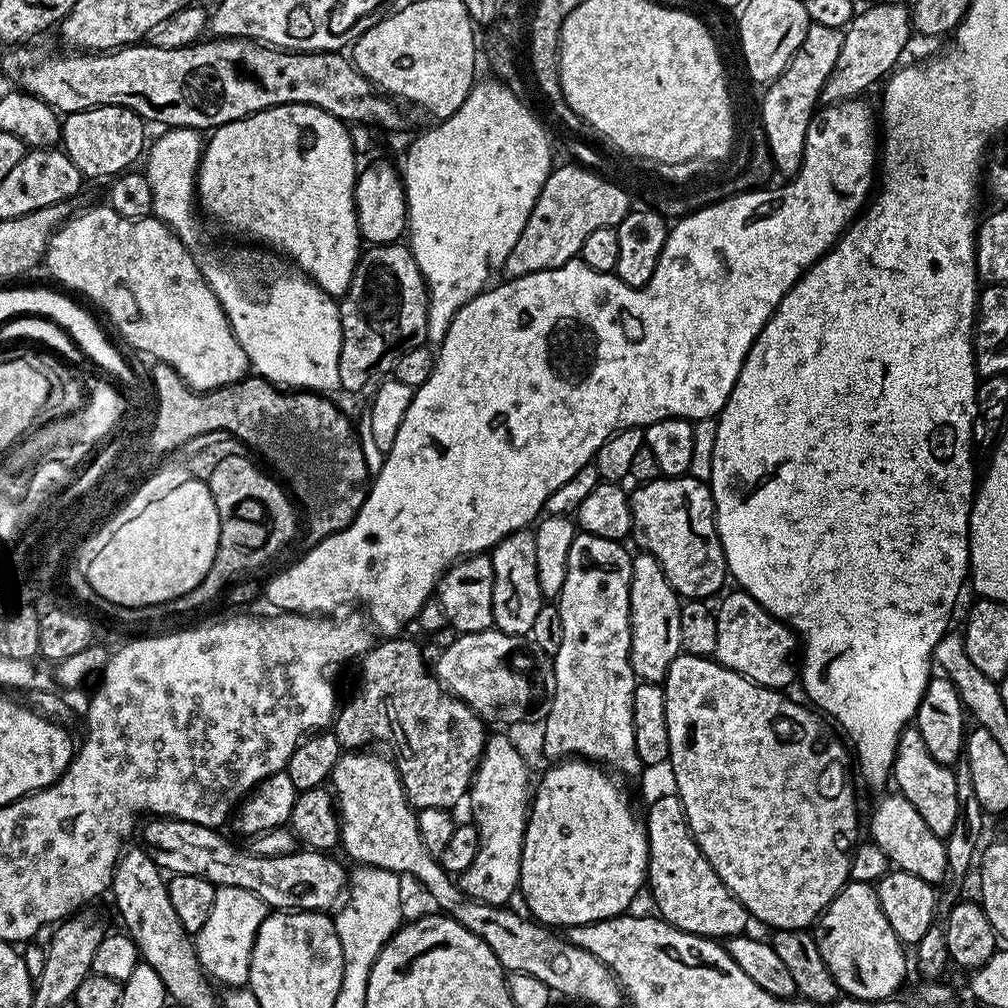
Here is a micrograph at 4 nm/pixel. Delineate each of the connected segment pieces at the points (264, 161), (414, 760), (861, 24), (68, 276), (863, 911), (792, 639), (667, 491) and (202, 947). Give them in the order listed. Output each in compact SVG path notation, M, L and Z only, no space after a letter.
M309 104L274 106L273 108L250 114L244 120L235 120L215 129L209 135L212 137L209 140L207 137L206 143L203 145L200 157L200 171L196 173L196 195L199 207L205 217L208 215L214 223L221 224L228 232L237 232L238 235L245 236L248 239L245 241L267 246L273 253L279 254L289 261L292 259L297 264L293 265L303 275L314 281L322 291L330 294L333 298L343 296L345 290L350 286L350 278L354 274L356 262L359 260L362 251L362 239L355 210L355 186L358 175L358 165L356 166L356 163L358 163L358 157L356 151L352 149L348 130L349 125L345 121L340 120L337 116L330 115L326 110L322 110L318 106L310 106Z
M384 638L368 649L362 657L360 685L348 701L339 705L334 716L334 731L341 749L364 750L377 740L389 748L408 803L413 809L447 808L455 809L460 799L469 795L480 755L486 743L485 721L466 702L462 702L445 690L430 671L430 664L424 661L420 648L405 638Z
M876 4L865 12L864 9L857 11L848 27L843 29L843 34L838 62L834 62L834 70L830 70L830 78L826 78L826 86L820 91L825 105L863 97L867 88L874 87L876 83L879 85L897 67L896 59L903 54L908 39L914 36L914 29L905 5L903 8L900 4Z
M101 206L101 208L88 208L85 212L77 211L65 224L63 224L56 233L53 234L51 242L48 244L46 253L46 265L52 271L52 276L60 284L65 284L68 288L73 288L76 292L85 292L98 307L104 308L104 312L110 319L116 323L116 328L137 348L140 352L149 352L153 357L153 361L161 364L168 364L178 375L181 380L190 388L195 388L198 392L209 392L215 388L221 388L227 384L233 384L239 380L243 380L249 375L250 365L246 358L246 350L242 350L242 346L238 342L238 338L234 338L230 322L226 318L226 314L222 310L222 306L218 302L218 298L214 294L214 290L210 290L210 286L204 281L204 275L200 272L200 265L197 257L192 257L193 249L189 245L182 243L177 236L172 233L171 228L167 228L164 223L155 218L146 220L131 220L130 218L122 218L122 214L118 214L114 209Z
M857 880L845 884L844 888L833 898L828 909L824 911L814 928L814 937L823 962L833 975L839 991L845 997L854 1000L886 1000L897 995L896 992L904 984L904 975L910 972L910 960L904 957L905 945L890 930L890 922L886 922L886 914L882 914L882 906L876 897L873 885L863 884Z
M735 590L724 601L720 608L715 609L716 621L718 622L718 646L714 657L716 663L731 672L745 676L755 684L761 684L763 688L775 688L777 690L787 689L791 680L795 681L798 676L798 637L788 625L774 618L750 594L743 590Z
M691 475L670 476L633 487L632 536L641 553L655 558L677 596L707 601L729 575L728 563L716 529L712 489Z
M234 886L217 888L214 910L210 910L210 918L206 918L206 926L202 926L202 930L194 936L196 956L205 973L213 981L221 980L224 986L247 985L250 974L250 954L261 919L260 899L250 894L250 890L238 890Z

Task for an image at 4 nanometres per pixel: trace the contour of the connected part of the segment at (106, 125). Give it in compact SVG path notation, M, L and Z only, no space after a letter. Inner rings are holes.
M107 104L97 108L87 108L81 112L70 112L62 120L62 151L74 162L74 166L80 171L81 177L108 176L115 178L122 172L127 172L133 167L136 159L143 157L146 152L146 140L144 144L145 121L139 114L129 108Z

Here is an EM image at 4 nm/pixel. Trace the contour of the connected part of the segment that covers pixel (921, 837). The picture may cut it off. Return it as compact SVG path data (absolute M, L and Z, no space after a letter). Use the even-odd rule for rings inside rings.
M893 794L878 801L868 828L872 831L871 843L879 846L899 871L914 874L933 886L939 885L939 880L949 875L945 841L922 822L922 814L918 814L904 796Z

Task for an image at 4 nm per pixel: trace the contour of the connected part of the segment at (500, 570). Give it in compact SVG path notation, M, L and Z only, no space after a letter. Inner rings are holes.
M535 531L515 532L490 550L494 566L494 606L492 623L499 632L527 637L534 626L534 617L538 615L545 596L538 586L538 554L534 551Z

